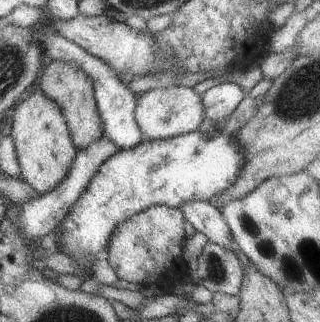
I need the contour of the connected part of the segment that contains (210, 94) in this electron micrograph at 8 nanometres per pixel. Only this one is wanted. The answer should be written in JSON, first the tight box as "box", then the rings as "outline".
{"box":[201,82,247,125],"outline":[[[233,82],[212,86],[201,95],[203,117],[222,125],[244,97],[247,93]]]}

